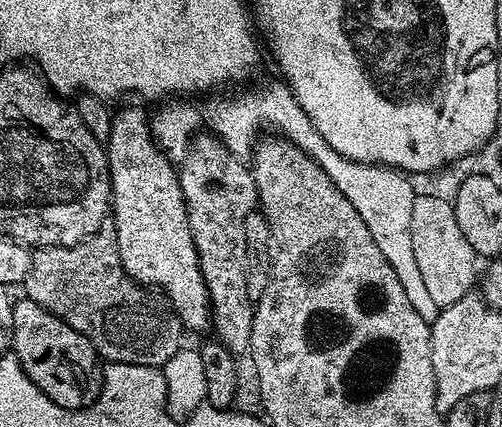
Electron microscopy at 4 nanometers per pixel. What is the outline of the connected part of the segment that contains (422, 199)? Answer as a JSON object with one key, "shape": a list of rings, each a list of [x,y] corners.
{"shape":[[[419,192],[412,203],[412,249],[416,251],[416,263],[420,267],[420,276],[432,295],[439,310],[448,308],[452,303],[464,299],[475,288],[480,277],[480,258],[475,253],[472,243],[464,239],[464,231],[460,231],[460,223],[456,219],[456,211],[449,200],[437,197],[434,193]]]}

